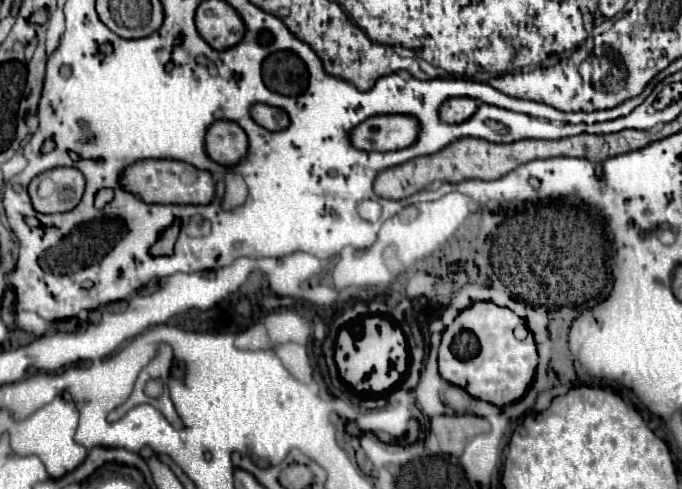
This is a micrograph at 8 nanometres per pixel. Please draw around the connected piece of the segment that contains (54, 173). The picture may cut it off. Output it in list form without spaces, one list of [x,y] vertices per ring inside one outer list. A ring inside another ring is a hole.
[[[54,168],[48,172],[38,174],[30,186],[28,194],[32,198],[32,204],[42,214],[56,214],[56,212],[68,212],[72,210],[82,194],[84,194],[84,174],[78,168]],[[42,180],[54,182],[54,192],[50,196],[40,196],[38,186]]]

